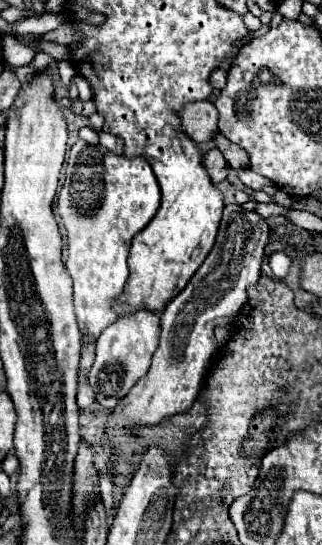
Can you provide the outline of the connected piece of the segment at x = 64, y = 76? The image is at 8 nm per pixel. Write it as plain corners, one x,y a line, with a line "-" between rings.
61,60
58,63
60,79
67,89
69,88
72,77
75,75
75,69
71,68
74,67
68,60

